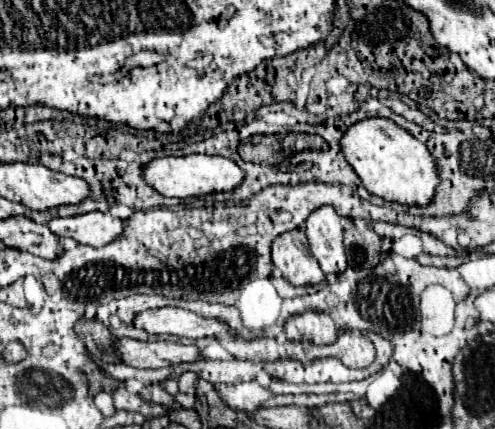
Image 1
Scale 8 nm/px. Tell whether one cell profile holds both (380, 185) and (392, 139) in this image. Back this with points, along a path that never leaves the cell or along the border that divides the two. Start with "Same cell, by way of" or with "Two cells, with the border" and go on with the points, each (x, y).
Same cell, by way of (386, 162)

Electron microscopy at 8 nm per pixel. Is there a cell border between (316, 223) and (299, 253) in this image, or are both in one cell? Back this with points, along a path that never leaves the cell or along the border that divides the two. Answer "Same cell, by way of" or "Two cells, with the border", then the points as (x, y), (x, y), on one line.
Two cells, with the border (304, 225), (310, 251), (318, 260), (325, 274)

